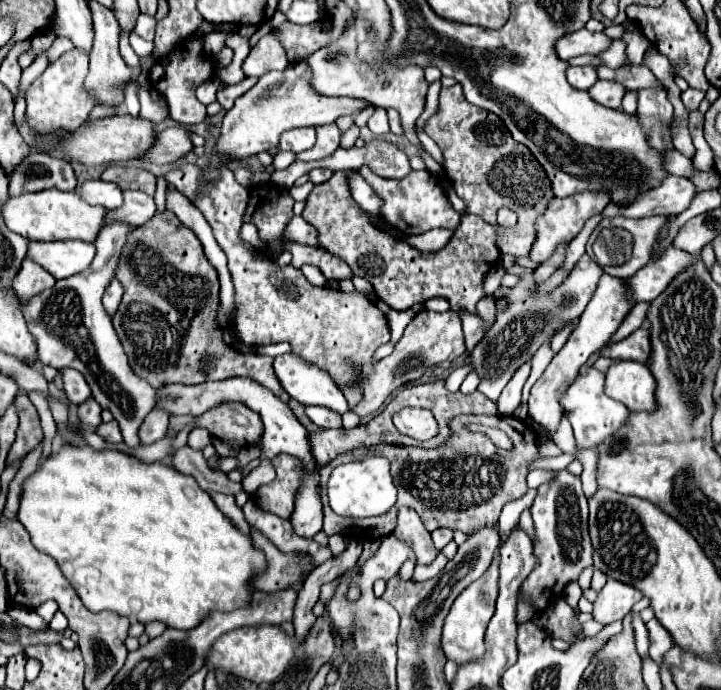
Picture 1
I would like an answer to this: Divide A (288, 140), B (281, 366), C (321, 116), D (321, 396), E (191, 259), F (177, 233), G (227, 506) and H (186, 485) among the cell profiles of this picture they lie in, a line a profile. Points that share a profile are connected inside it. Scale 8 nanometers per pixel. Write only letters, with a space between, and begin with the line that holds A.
A
B D
C
E F
G
H

